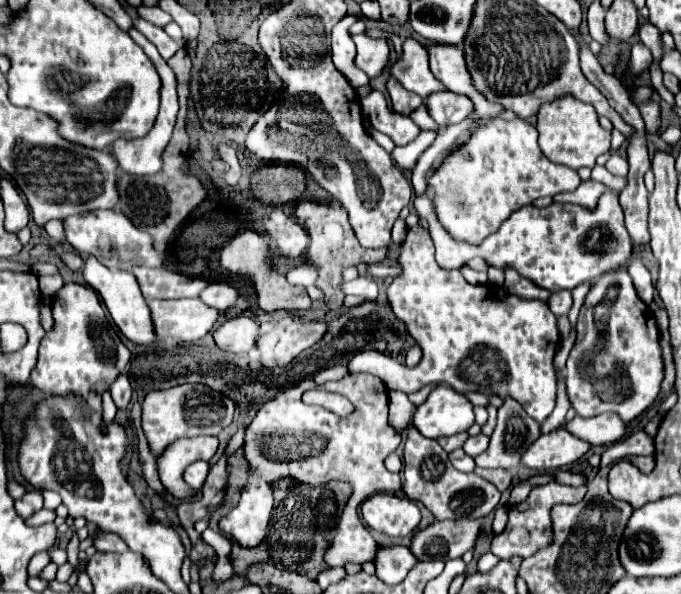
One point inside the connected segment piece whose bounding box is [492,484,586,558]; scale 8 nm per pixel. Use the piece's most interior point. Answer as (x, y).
(529, 529)

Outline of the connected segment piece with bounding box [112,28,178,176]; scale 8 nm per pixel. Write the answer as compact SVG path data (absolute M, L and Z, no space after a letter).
M130 28L128 34L134 38L136 44L140 44L140 48L144 50L144 54L152 60L160 80L162 80L162 88L160 88L160 112L154 120L154 126L152 130L142 136L142 138L132 138L132 140L116 140L112 144L112 152L114 152L114 158L118 160L118 164L124 168L124 172L128 174L134 174L134 176L144 176L144 174L152 174L156 170L160 170L162 162L160 162L160 154L162 150L166 148L168 140L170 140L170 134L172 134L172 128L174 128L174 120L176 120L176 114L178 114L178 96L176 96L176 78L172 74L172 70L168 68L168 64L162 60L162 56L158 54L156 46L152 42L148 42L144 38L144 34L140 34L136 28Z

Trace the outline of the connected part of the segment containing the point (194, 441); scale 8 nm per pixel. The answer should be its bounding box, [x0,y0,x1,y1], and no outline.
[156,438,218,500]

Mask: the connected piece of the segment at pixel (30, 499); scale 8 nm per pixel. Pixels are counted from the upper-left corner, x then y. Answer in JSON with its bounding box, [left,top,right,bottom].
[16,490,42,520]

